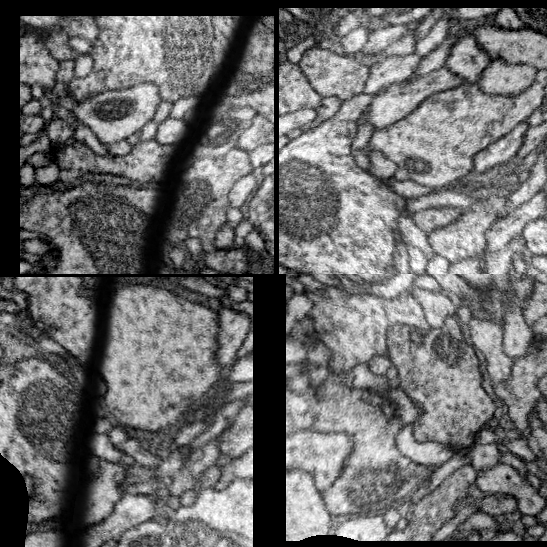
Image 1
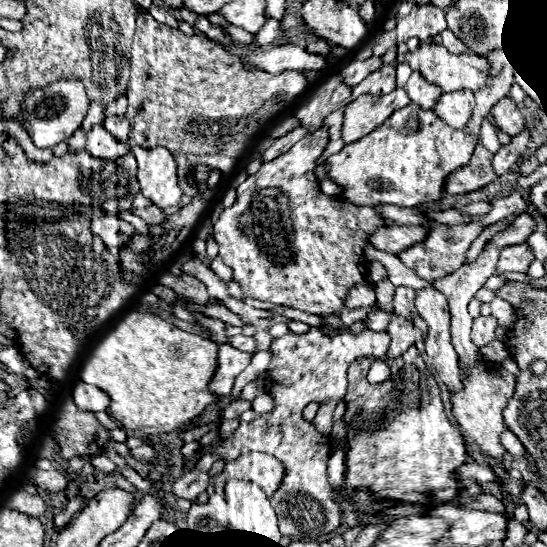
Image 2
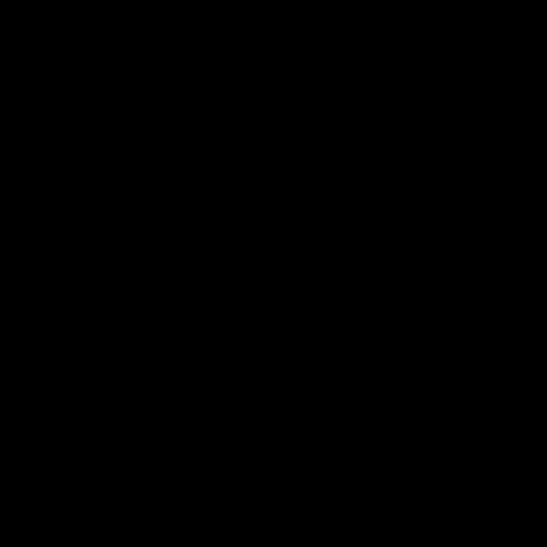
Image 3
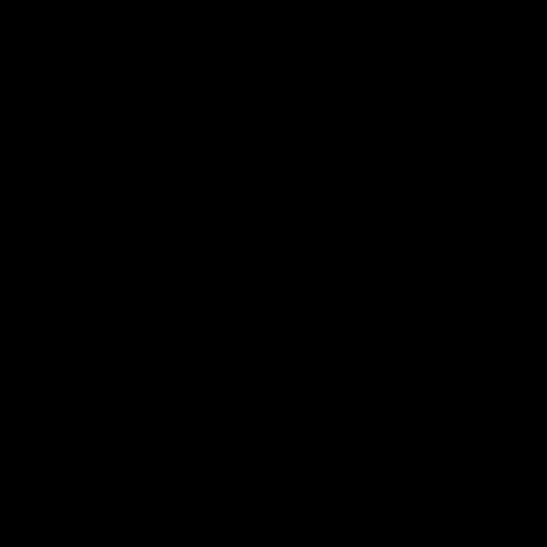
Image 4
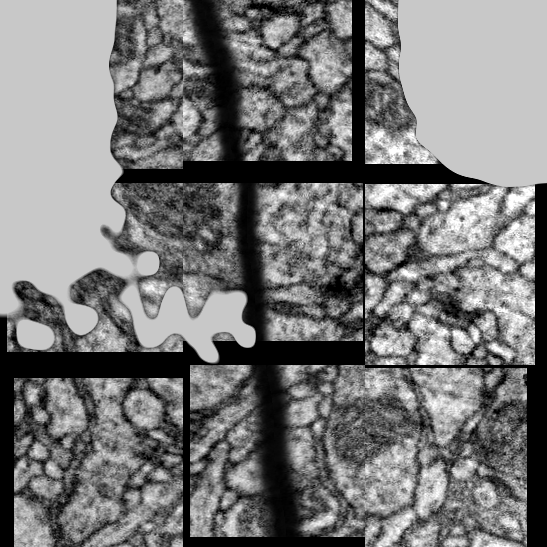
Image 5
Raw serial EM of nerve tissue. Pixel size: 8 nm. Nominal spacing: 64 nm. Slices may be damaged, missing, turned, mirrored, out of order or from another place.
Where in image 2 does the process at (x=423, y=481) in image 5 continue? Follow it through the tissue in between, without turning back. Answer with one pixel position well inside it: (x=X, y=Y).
(x=477, y=528)

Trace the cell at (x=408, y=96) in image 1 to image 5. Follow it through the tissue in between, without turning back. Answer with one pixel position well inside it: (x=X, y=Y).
(x=330, y=66)

